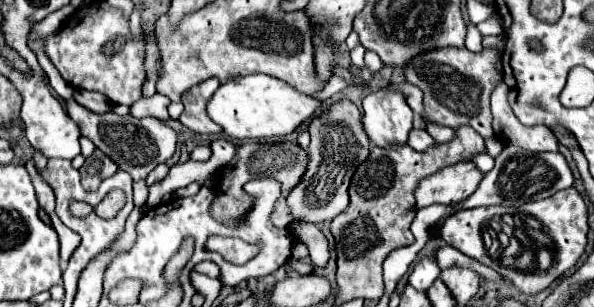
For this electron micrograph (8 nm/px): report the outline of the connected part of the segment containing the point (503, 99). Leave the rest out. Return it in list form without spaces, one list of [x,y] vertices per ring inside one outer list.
[[[501,81],[490,97],[493,130],[497,139],[501,143],[517,145],[527,151],[557,151],[559,141],[549,127],[545,127],[545,125],[527,127],[515,117],[515,113],[509,107],[508,92],[507,85]]]

